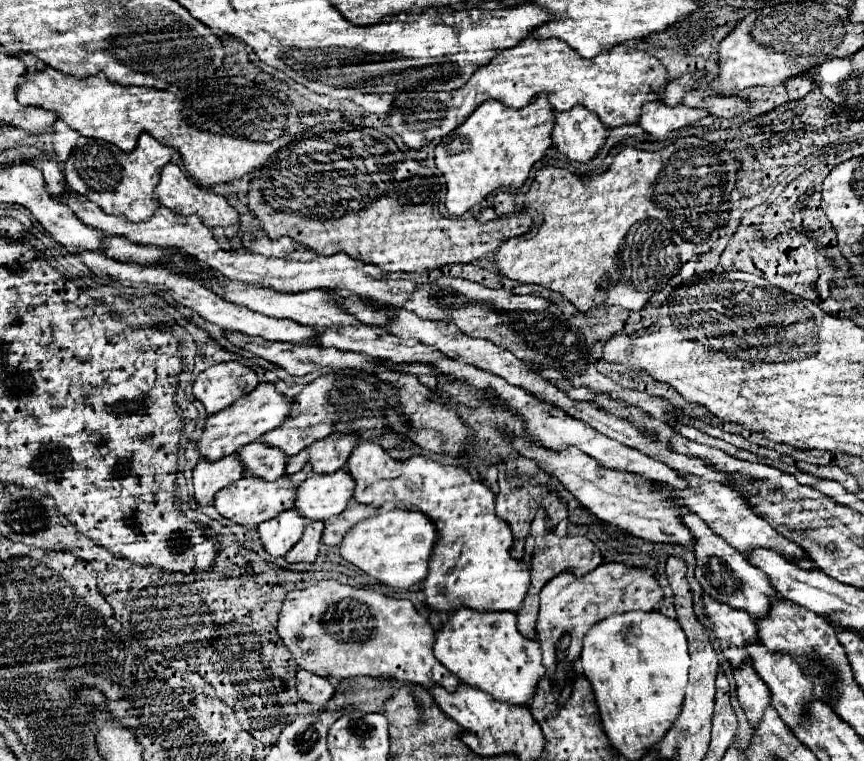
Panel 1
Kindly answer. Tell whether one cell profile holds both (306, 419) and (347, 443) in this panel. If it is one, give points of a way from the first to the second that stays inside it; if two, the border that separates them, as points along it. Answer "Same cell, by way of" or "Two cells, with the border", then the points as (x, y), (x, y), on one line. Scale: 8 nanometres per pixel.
Two cells, with the border (287, 457), (296, 456), (296, 454), (301, 453), (308, 446), (313, 445), (314, 442), (323, 440), (333, 433)

